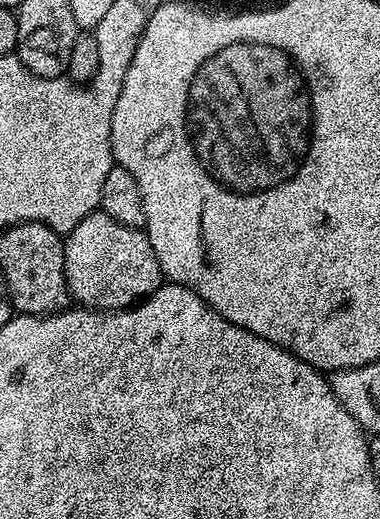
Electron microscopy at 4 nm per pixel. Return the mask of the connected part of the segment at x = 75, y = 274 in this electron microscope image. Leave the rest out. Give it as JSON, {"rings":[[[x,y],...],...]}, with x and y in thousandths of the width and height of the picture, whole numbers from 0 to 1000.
{"rings":[[[234,410],[168,457],[168,530],[184,570],[208,590],[318,599],[408,565],[432,545],[400,468],[371,441],[326,437],[279,410]]]}

